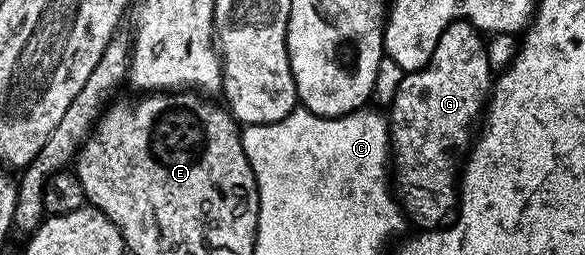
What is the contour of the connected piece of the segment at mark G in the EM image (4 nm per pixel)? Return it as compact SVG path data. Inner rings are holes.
M456 19L451 25L447 25L447 29L443 29L443 33L439 37L439 41L435 45L435 53L431 57L431 61L423 69L411 71L400 76L402 79L397 83L397 91L401 95L397 95L393 99L393 108L387 111L387 122L389 124L389 141L391 144L391 186L401 204L401 210L405 212L405 218L410 224L413 223L414 228L421 231L435 231L446 226L445 223L450 222L451 216L459 207L459 155L457 159L457 151L460 153L468 152L474 138L474 128L478 126L479 120L482 118L483 112L487 107L487 100L491 90L491 68L488 61L488 49L486 40L483 38L482 32L473 27L466 19Z

